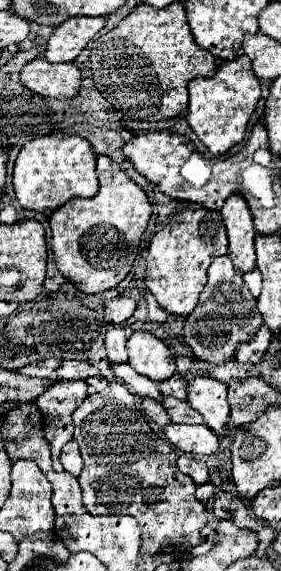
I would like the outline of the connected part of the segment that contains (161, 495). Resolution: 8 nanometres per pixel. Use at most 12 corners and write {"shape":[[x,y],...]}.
{"shape":[[118,381],[82,403],[90,515],[142,555],[196,547],[208,511]]}

